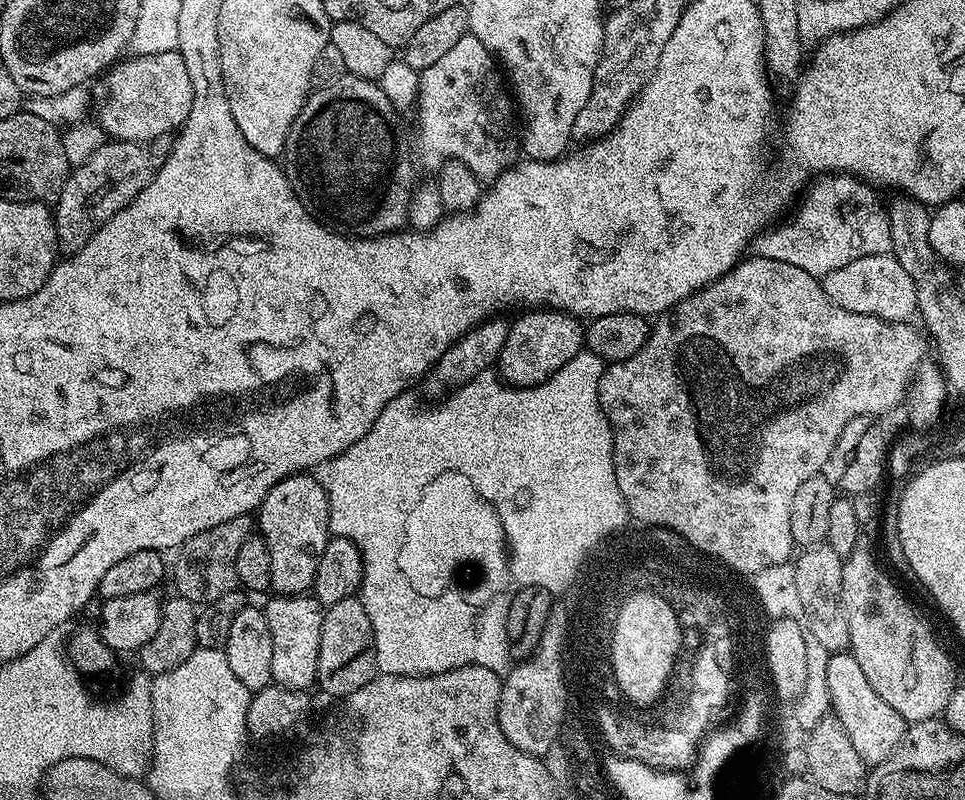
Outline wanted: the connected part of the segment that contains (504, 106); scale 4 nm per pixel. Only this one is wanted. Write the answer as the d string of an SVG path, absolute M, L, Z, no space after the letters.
M469 34L422 73L424 129L420 136L424 145L420 152L433 166L457 160L466 165L477 180L491 182L517 163L522 152L518 116L505 77L500 77L496 68L498 64L492 53L476 36Z

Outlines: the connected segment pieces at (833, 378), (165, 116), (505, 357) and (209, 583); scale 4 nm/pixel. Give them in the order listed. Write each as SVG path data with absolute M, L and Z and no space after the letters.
M753 255L752 260L749 258L741 259L736 267L731 268L725 276L720 276L712 284L707 284L706 287L695 292L693 296L687 296L682 302L678 302L669 311L657 315L654 323L651 325L646 342L642 346L642 350L638 350L638 354L634 354L625 360L618 360L609 363L605 367L604 373L600 376L600 408L604 412L604 417L608 420L608 424L612 427L612 457L618 464L618 471L620 476L620 488L624 488L624 496L628 496L628 504L632 504L632 512L636 516L644 517L644 520L655 521L656 524L663 524L668 526L670 530L676 531L678 534L683 534L689 542L695 541L701 548L706 548L710 552L724 552L724 557L720 559L721 564L727 566L729 569L733 566L738 566L738 574L740 574L740 566L744 556L744 552L756 552L762 554L760 550L772 550L772 544L776 544L774 540L794 540L794 533L792 531L792 513L796 506L796 498L800 495L802 486L809 483L824 468L824 463L831 458L832 452L837 451L840 443L840 437L843 436L853 422L859 421L861 418L880 418L883 412L891 410L895 404L903 405L906 397L909 395L912 381L916 378L916 373L920 371L922 365L925 363L924 355L930 348L929 341L926 339L925 333L919 327L915 328L915 323L905 322L902 324L891 324L877 316L867 316L866 314L854 314L850 310L842 310L842 306L835 304L829 298L824 289L823 283L817 277L806 274L806 270L798 270L798 266L790 266L790 262L774 262L774 258L762 258L758 255Z
M179 52L124 58L107 73L108 89L100 104L98 123L111 139L146 142L175 133L190 114L192 83Z
M528 310L525 313L511 321L498 361L500 379L514 388L532 388L546 382L585 347L586 328L577 317L555 310Z
M251 515L230 518L230 522L218 522L210 530L202 530L181 544L176 556L176 569L171 569L170 576L176 579L176 588L183 599L194 605L203 606L222 598L222 594L237 591L238 579L236 563L239 550L248 536L253 535L254 520Z

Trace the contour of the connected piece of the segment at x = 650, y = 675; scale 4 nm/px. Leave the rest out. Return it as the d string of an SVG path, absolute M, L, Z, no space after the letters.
M636 596L627 604L620 616L615 649L616 670L624 692L627 692L626 697L646 701L652 697L660 700L664 696L675 666L672 658L677 651L676 643L676 621L660 600L652 596Z

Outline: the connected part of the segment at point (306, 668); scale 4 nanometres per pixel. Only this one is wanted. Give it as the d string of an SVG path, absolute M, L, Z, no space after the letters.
M312 594L298 596L271 597L269 604L263 605L264 617L270 626L270 638L274 642L274 654L270 657L272 684L281 688L289 688L292 692L302 692L317 683L318 650L322 642L322 622L325 605Z

